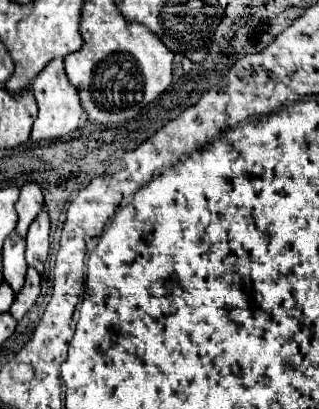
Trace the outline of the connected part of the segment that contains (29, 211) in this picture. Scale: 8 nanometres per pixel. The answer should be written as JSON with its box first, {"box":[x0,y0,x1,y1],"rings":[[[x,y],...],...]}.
{"box":[16,183,44,237],"rings":[[[28,183],[22,187],[20,191],[20,199],[16,201],[16,211],[18,211],[18,225],[16,225],[16,231],[26,237],[28,233],[28,227],[30,223],[34,221],[34,217],[40,213],[44,205],[44,197],[42,197],[42,191],[40,191],[40,185],[38,183]]]}

